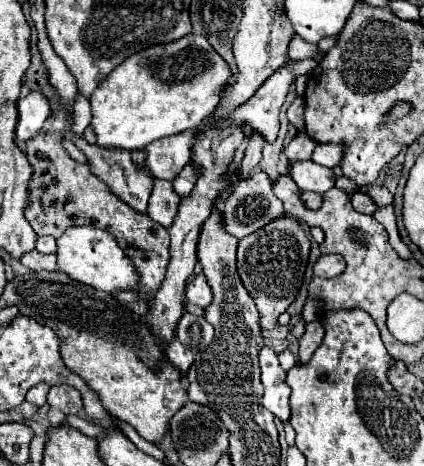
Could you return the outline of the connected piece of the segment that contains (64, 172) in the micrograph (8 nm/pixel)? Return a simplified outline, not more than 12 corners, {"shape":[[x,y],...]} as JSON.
{"shape":[[62,137],[26,143],[26,219],[38,235],[114,233],[154,299],[170,235],[76,163]]}

